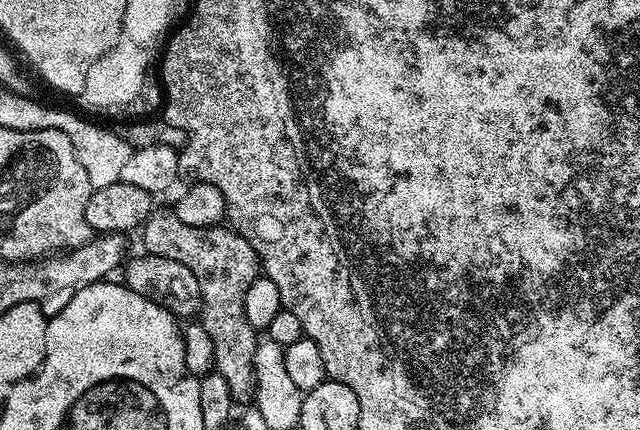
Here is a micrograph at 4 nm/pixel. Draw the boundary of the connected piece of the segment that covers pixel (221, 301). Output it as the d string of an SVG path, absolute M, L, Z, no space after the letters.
M170 210L151 212L140 229L140 235L141 247L147 253L176 259L195 274L202 295L200 322L212 338L214 371L228 382L235 405L249 405L256 390L254 359L260 336L248 322L248 314L244 314L244 294L248 294L248 286L252 286L260 274L256 250L252 250L249 242L229 226L187 226Z

